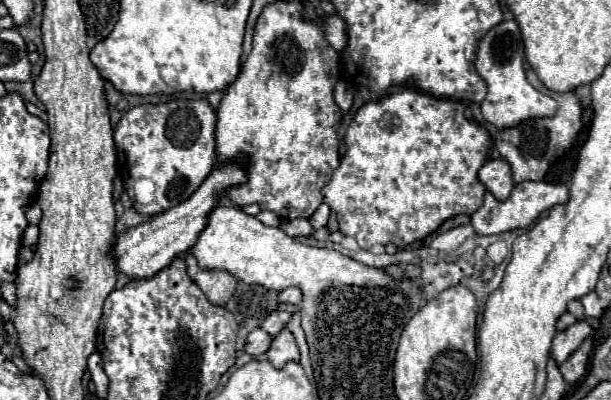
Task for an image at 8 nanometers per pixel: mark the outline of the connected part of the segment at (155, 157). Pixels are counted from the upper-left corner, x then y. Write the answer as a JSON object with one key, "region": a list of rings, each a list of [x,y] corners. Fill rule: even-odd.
{"region":[[[174,99],[168,103],[148,103],[128,109],[114,129],[116,141],[116,167],[126,181],[126,191],[130,193],[134,207],[140,213],[156,215],[170,209],[174,203],[186,201],[210,175],[216,163],[216,145],[214,145],[214,127],[216,111],[208,99]]]}

